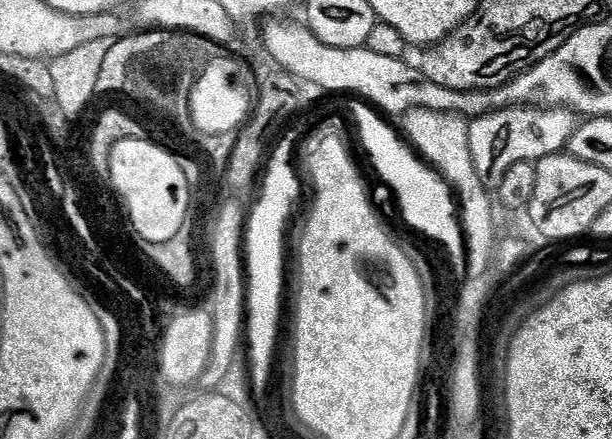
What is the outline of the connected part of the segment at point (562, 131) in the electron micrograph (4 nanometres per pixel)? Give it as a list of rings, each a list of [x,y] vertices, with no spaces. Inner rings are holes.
[[[510,107],[485,113],[469,121],[469,142],[471,143],[471,159],[475,163],[475,171],[486,189],[493,191],[501,186],[507,171],[515,167],[515,163],[524,161],[538,162],[552,153],[560,153],[566,148],[571,135],[577,129],[578,118],[568,109],[539,109],[536,107]]]

